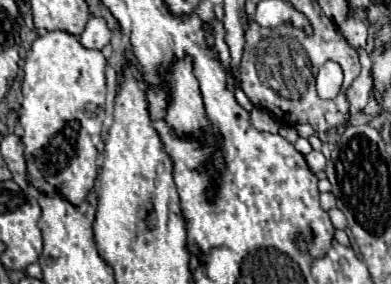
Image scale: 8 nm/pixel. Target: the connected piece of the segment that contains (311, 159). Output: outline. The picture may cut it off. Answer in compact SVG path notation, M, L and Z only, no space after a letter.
M314 150L310 154L306 154L306 162L314 174L324 170L324 166L326 166L326 158L322 156L322 152L314 152Z

